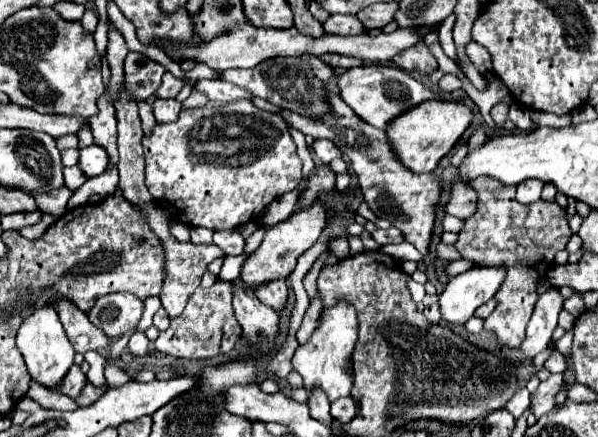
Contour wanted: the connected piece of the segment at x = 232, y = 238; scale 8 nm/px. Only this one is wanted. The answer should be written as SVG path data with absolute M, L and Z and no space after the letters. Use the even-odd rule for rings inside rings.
M215 231L213 243L225 251L225 255L241 255L243 253L243 235L235 231Z

